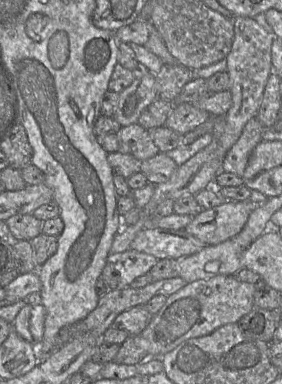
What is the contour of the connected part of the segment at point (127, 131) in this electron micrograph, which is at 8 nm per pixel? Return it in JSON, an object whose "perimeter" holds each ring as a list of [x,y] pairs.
{"perimeter":[[[139,123],[123,126],[119,133],[120,151],[131,154],[136,159],[144,161],[159,153],[149,130]]]}

